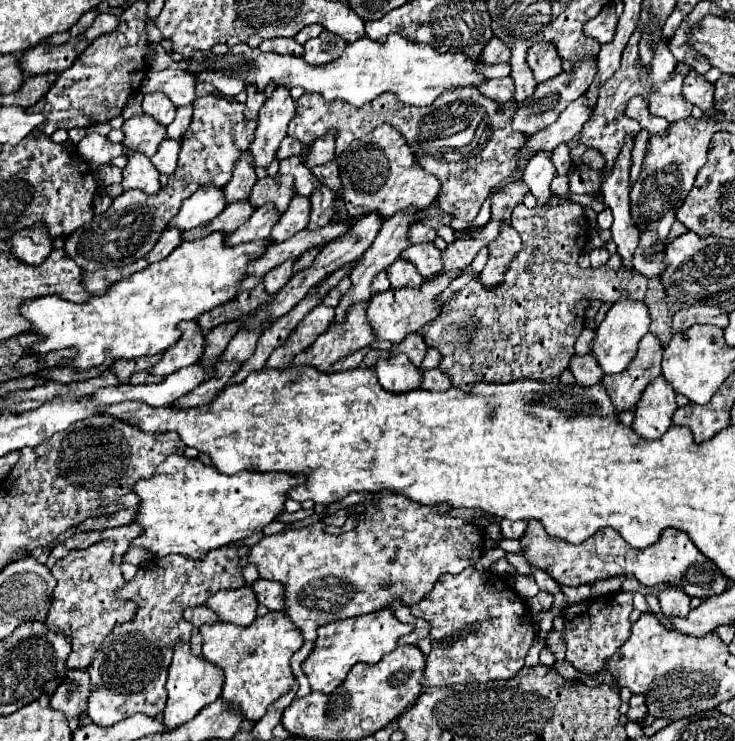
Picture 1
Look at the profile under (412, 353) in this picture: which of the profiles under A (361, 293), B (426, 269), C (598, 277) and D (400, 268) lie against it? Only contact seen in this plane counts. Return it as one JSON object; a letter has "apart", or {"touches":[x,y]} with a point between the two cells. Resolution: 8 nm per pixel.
{"A":"apart","B":"apart","C":{"touches":[423,338]},"D":"apart"}

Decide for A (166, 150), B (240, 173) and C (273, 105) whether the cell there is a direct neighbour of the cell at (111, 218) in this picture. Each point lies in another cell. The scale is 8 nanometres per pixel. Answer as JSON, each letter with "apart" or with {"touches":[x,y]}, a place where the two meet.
{"A":{"touches":[177,159]},"B":{"touches":[233,168]},"C":{"touches":[253,137]}}

